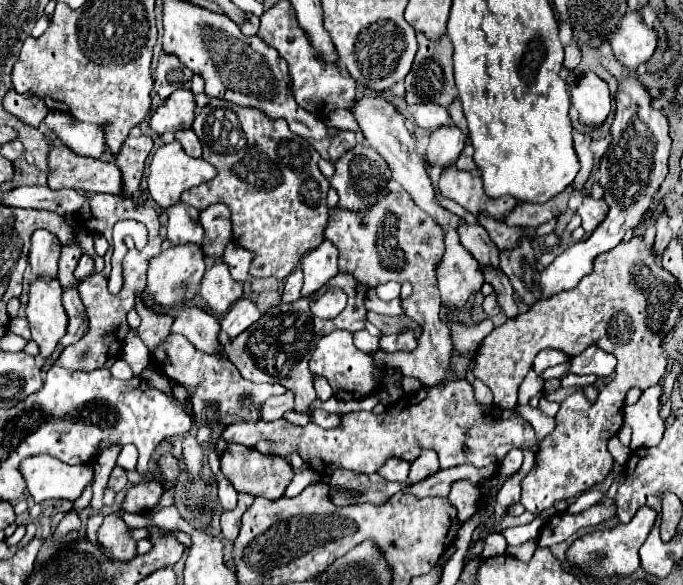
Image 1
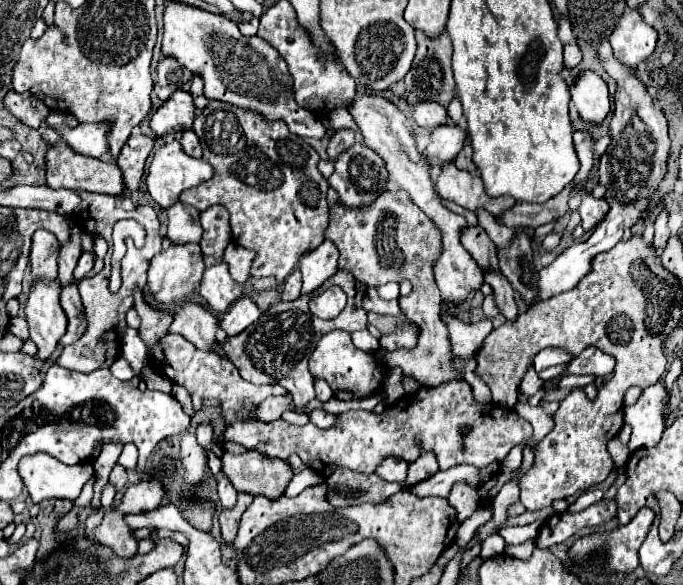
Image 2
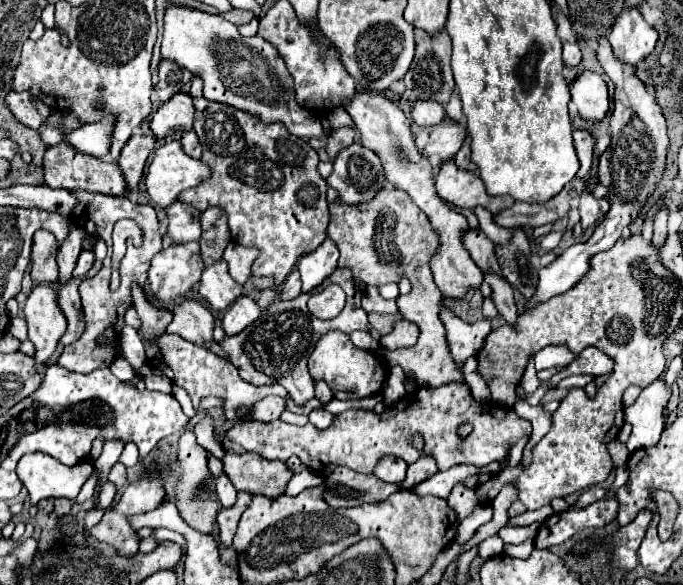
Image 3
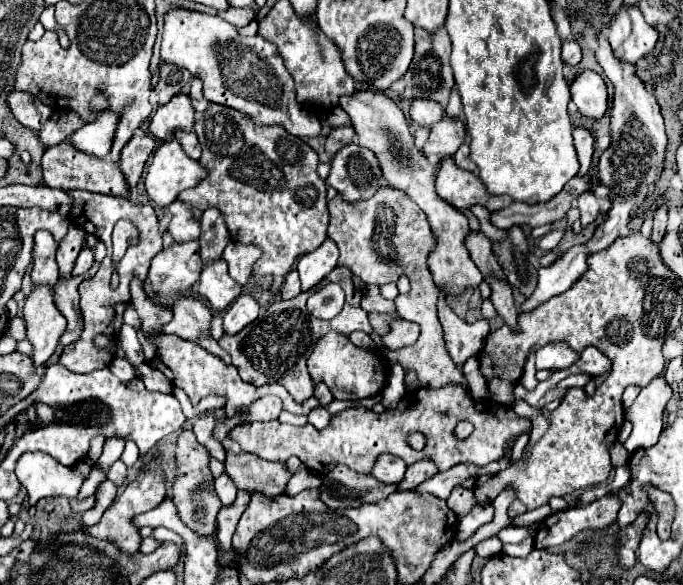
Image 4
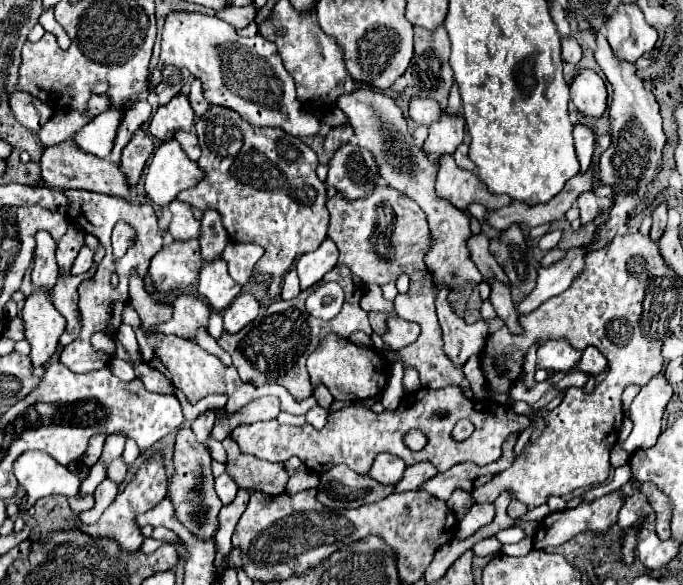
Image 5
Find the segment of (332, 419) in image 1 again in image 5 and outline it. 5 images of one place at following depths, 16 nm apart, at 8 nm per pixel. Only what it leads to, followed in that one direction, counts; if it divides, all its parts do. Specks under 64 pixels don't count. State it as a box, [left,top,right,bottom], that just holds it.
[306,406,330,428]

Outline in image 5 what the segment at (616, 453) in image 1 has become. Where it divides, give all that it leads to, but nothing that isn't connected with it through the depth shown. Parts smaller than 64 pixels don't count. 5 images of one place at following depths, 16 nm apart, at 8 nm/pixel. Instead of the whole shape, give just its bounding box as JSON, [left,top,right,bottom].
[610,444,630,468]

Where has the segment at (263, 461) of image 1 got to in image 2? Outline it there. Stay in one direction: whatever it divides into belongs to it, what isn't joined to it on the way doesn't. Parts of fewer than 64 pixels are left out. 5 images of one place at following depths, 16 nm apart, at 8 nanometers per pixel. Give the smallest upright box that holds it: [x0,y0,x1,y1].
[222,442,294,500]

